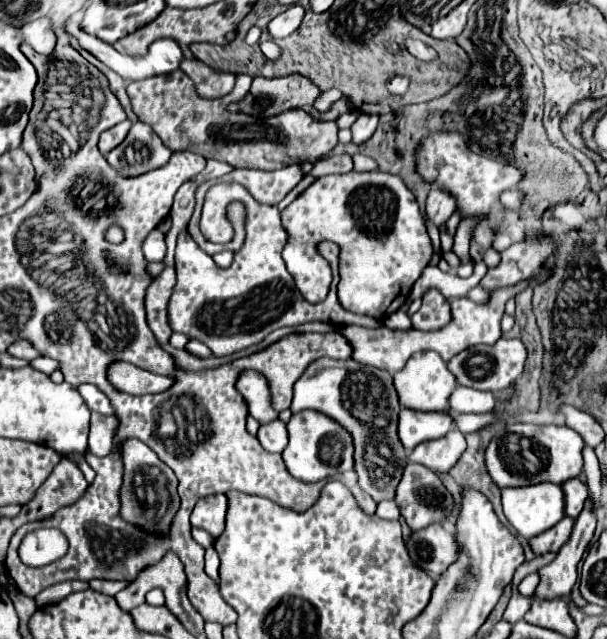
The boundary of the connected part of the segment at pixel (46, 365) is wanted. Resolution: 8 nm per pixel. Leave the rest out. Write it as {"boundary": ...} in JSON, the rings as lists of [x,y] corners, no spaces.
{"boundary":[[[38,357],[38,359],[34,359],[34,361],[32,361],[32,367],[38,369],[38,371],[42,371],[42,373],[46,373],[46,375],[54,373],[56,369],[60,369],[58,361],[54,361],[54,359],[50,359],[50,357]]]}

